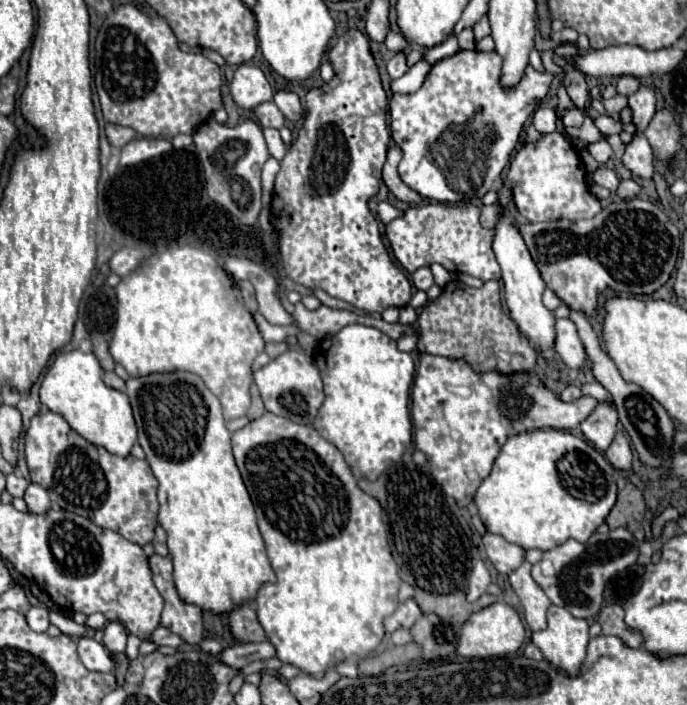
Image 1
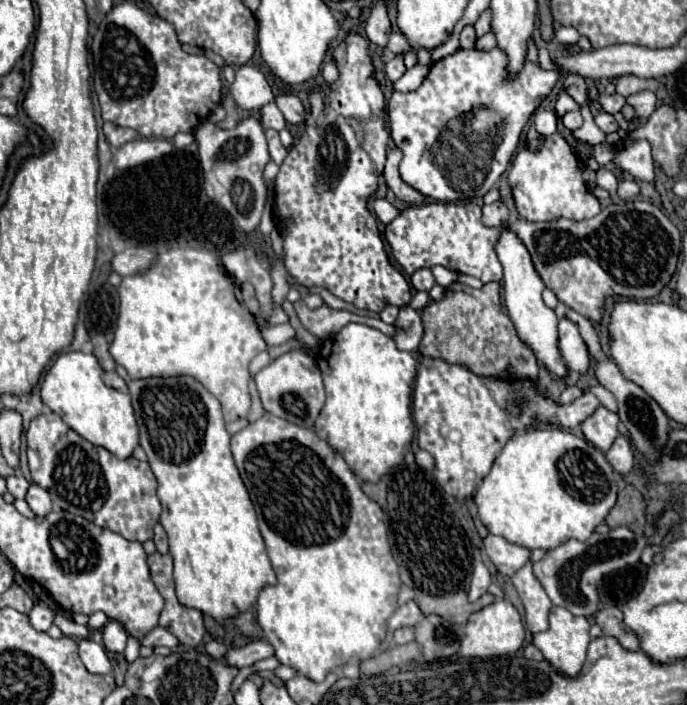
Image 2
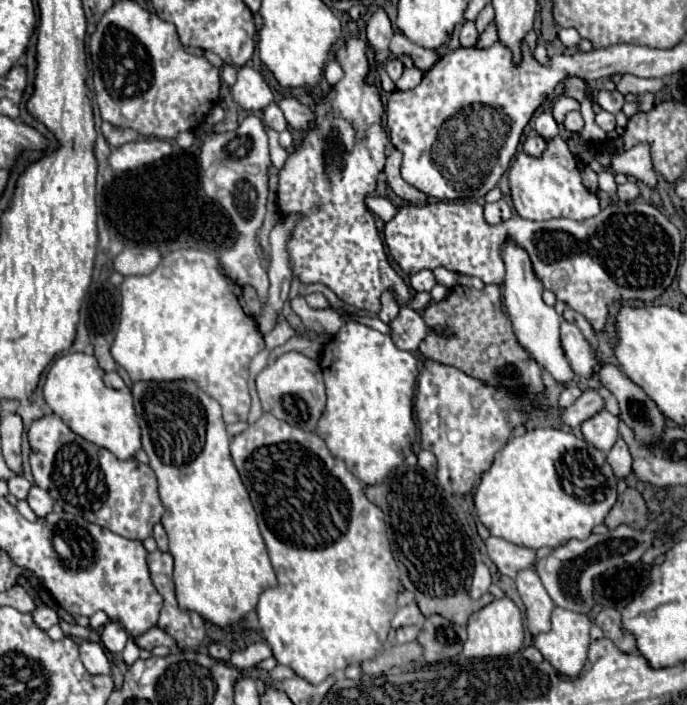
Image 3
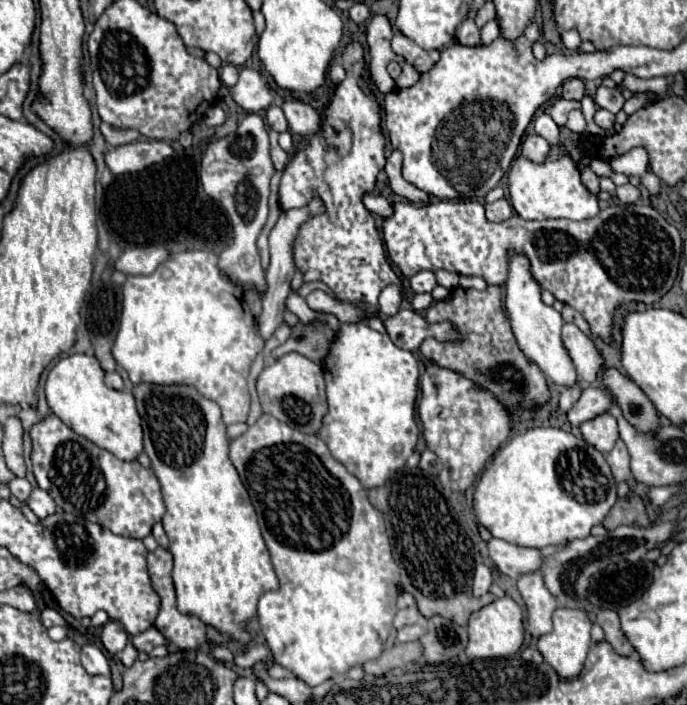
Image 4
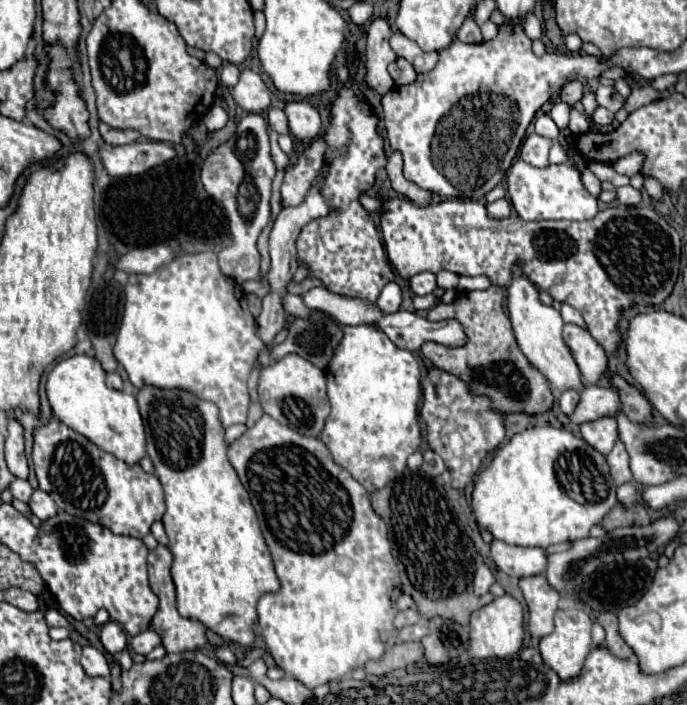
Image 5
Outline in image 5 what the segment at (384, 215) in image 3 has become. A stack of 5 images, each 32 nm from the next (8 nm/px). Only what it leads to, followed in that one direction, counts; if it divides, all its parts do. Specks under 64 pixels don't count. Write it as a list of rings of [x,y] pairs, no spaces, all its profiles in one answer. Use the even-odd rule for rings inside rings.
[[[362,194],[360,196],[360,204],[368,210],[368,212],[386,212],[386,208],[384,208],[384,204],[386,204],[386,200],[384,198],[372,198],[372,196],[366,196],[366,194]]]

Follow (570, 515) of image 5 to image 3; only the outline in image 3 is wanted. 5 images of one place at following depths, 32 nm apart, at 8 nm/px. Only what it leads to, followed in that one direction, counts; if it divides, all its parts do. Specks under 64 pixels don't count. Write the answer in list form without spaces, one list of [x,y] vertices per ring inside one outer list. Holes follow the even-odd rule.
[[[536,428],[508,440],[506,446],[496,454],[490,470],[484,474],[474,494],[478,518],[492,536],[500,536],[512,544],[532,550],[556,548],[572,538],[586,540],[592,534],[592,528],[604,522],[614,502],[616,476],[608,466],[606,454],[592,444],[588,446],[586,440],[556,428]]]

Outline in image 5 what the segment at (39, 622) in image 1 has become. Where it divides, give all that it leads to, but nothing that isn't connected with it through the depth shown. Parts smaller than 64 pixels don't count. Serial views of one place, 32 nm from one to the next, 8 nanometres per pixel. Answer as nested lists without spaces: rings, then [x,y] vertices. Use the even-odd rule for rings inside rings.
[[[46,610],[44,620],[48,626],[68,626],[68,620],[58,610]]]

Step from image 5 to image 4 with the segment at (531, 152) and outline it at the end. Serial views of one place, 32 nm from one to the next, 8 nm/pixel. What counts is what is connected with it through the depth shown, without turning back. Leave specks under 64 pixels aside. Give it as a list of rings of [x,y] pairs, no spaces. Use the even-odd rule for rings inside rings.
[[[538,134],[528,136],[528,138],[524,140],[524,144],[522,144],[522,154],[524,154],[526,158],[530,158],[532,162],[542,162],[542,160],[546,158],[548,150],[550,150],[548,140],[544,140],[544,138],[538,136]]]

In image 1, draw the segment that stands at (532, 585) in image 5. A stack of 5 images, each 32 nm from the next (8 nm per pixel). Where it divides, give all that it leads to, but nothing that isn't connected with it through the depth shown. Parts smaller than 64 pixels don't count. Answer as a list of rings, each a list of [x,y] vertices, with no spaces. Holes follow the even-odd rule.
[[[522,562],[514,572],[508,574],[510,586],[516,590],[522,606],[524,606],[524,618],[532,630],[542,630],[546,626],[546,610],[550,606],[548,596],[530,576],[530,564]]]

